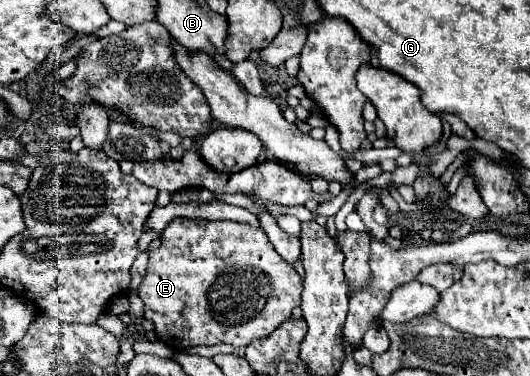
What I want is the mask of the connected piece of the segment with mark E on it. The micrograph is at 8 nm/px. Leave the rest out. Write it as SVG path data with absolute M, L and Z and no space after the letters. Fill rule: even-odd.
M175 218L161 232L161 238L161 246L149 252L147 274L139 284L139 296L145 304L145 320L155 324L157 340L175 352L221 342L241 352L249 342L275 332L291 318L291 310L301 304L303 286L299 274L293 266L281 262L281 256L261 228L231 220L211 222L201 218Z

